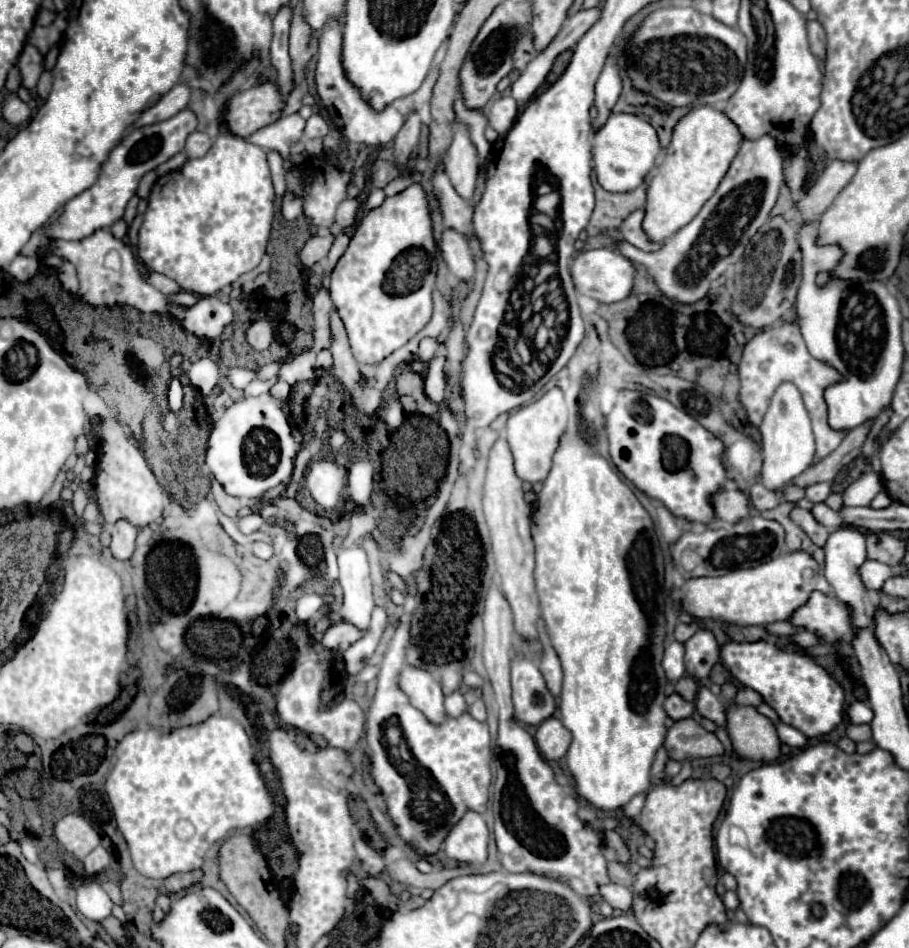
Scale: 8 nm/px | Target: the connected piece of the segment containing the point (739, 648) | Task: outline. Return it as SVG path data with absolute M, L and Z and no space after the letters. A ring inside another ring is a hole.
M727 642L721 648L721 660L735 680L757 690L763 700L779 714L781 722L801 730L807 738L829 734L843 718L841 686L811 658L799 652L787 652L771 642Z

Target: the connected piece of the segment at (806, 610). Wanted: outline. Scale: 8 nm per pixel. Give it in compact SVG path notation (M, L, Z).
M819 590L809 594L805 606L799 606L789 622L797 628L813 632L821 644L839 648L851 648L857 634L851 622L849 606L831 594L821 594Z

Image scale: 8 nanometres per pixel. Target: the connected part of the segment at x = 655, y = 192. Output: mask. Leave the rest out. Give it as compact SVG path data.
M711 106L695 108L675 126L665 158L647 186L643 230L651 242L667 240L695 218L701 206L715 194L741 142L743 136L737 126L721 110Z

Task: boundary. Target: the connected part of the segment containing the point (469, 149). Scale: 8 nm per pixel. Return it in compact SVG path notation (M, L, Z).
M463 126L457 128L457 134L449 146L445 170L457 194L467 202L473 202L473 192L477 184L477 174L479 174L477 150Z

